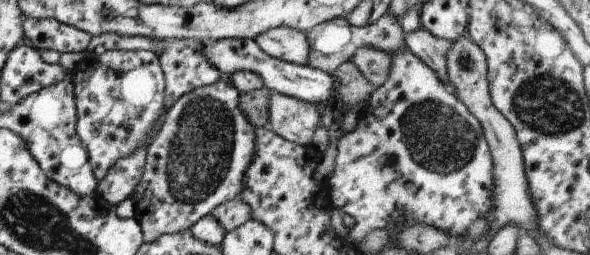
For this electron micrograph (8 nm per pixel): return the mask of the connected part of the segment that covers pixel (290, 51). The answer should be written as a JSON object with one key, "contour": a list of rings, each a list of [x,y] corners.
{"contour":[[[287,26],[271,28],[253,40],[273,58],[299,65],[309,62],[309,40],[300,30]]]}

